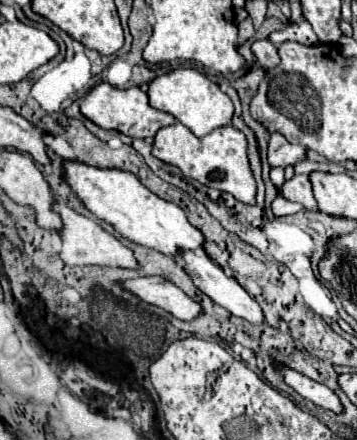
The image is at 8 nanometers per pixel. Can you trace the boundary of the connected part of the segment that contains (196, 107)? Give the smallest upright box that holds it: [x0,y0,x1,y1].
[147,69,233,137]

